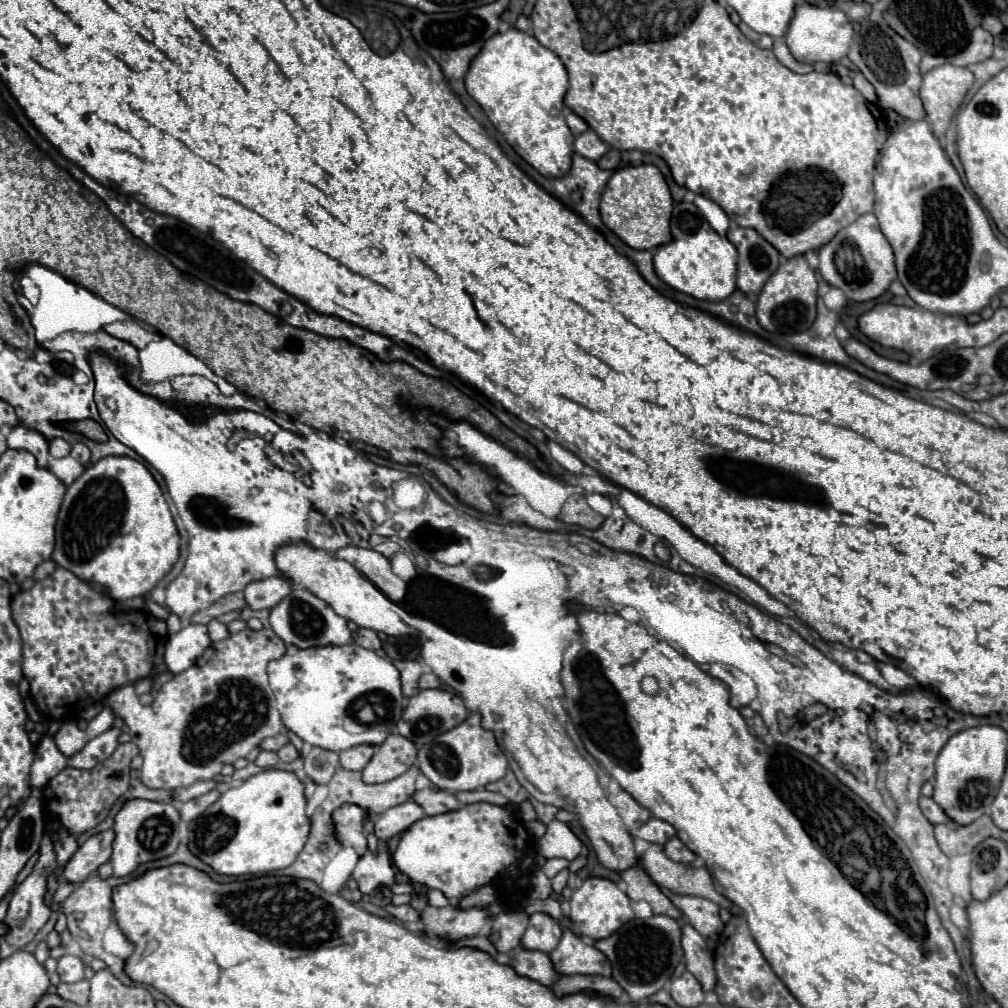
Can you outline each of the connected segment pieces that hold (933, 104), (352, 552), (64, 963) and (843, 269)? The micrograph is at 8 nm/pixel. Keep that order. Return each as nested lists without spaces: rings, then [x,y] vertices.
[[[943,63],[923,77],[921,99],[937,137],[947,131],[953,111],[957,113],[971,85],[973,73],[967,67],[957,67],[953,63]]]
[[[343,547],[339,551],[335,551],[337,559],[345,559],[351,565],[355,565],[371,583],[375,583],[391,601],[401,601],[405,597],[405,589],[407,583],[403,579],[399,579],[393,571],[391,565],[387,561],[387,557],[383,557],[381,553],[373,551],[373,549],[363,549],[363,547]]]
[[[63,955],[57,965],[57,973],[63,983],[75,983],[83,979],[83,961],[73,955]]]
[[[865,213],[847,229],[841,229],[833,237],[833,241],[829,241],[819,251],[819,261],[821,261],[819,271],[823,279],[831,287],[841,289],[847,295],[847,299],[857,301],[857,303],[881,297],[889,289],[891,281],[897,279],[895,255],[893,255],[891,243],[881,233],[877,217],[873,213]]]

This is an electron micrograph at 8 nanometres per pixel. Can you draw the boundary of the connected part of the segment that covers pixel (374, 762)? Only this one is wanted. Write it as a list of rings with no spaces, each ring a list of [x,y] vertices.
[[[389,735],[383,745],[375,749],[371,761],[363,767],[365,783],[385,783],[403,775],[417,763],[417,747],[403,735]]]

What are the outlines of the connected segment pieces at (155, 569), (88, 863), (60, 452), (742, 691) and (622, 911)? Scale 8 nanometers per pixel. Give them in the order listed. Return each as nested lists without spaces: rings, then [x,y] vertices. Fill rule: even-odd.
[[[103,457],[101,461],[97,461],[97,463],[93,463],[93,465],[89,465],[89,467],[85,467],[85,471],[79,475],[79,479],[75,479],[73,481],[73,485],[69,485],[67,487],[67,493],[65,493],[65,497],[63,497],[63,505],[61,505],[61,511],[59,511],[59,521],[57,521],[57,541],[55,541],[55,551],[53,551],[53,555],[51,555],[51,559],[59,565],[59,567],[63,567],[63,569],[69,569],[73,575],[77,575],[81,581],[87,581],[87,583],[103,583],[103,589],[105,589],[105,593],[111,597],[111,599],[115,599],[115,601],[125,601],[125,599],[131,599],[131,597],[147,597],[149,595],[149,591],[157,585],[157,581],[161,581],[169,571],[171,571],[171,567],[173,567],[173,563],[177,561],[177,557],[179,557],[179,536],[181,536],[180,540],[180,559],[185,561],[187,560],[187,555],[189,554],[189,533],[185,529],[185,525],[183,525],[183,521],[181,521],[181,517],[179,517],[179,513],[177,513],[177,509],[175,509],[175,503],[171,501],[171,497],[169,497],[169,491],[167,491],[165,479],[162,476],[162,480],[157,482],[152,475],[152,473],[148,470],[146,465],[138,460],[131,459],[131,457]]]
[[[107,829],[107,831],[101,831],[93,837],[89,837],[79,847],[75,857],[71,857],[71,861],[65,865],[63,877],[71,883],[83,883],[93,871],[97,871],[99,865],[109,861],[111,853],[113,853],[113,847],[111,847],[113,839],[115,839],[113,829]]]
[[[51,439],[49,441],[49,453],[53,457],[67,457],[71,451],[71,445],[65,439]]]
[[[713,663],[709,673],[715,677],[715,679],[721,679],[723,683],[729,685],[729,691],[731,691],[731,705],[735,707],[745,707],[749,705],[755,697],[757,697],[757,687],[755,683],[751,681],[751,677],[747,677],[745,673],[741,673],[739,669],[735,667],[729,667],[729,665],[723,665],[723,663]]]
[[[601,877],[585,879],[583,885],[573,891],[573,897],[571,897],[569,905],[571,905],[569,921],[573,923],[575,933],[579,933],[583,937],[589,937],[593,941],[599,941],[599,939],[605,939],[609,935],[613,935],[621,925],[635,919],[631,899],[613,881],[601,879]]]

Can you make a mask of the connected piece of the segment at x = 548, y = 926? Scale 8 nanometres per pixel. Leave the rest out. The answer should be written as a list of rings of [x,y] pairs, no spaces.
[[[533,913],[529,917],[529,927],[521,939],[521,947],[551,953],[561,937],[561,925],[547,917],[545,913]]]

